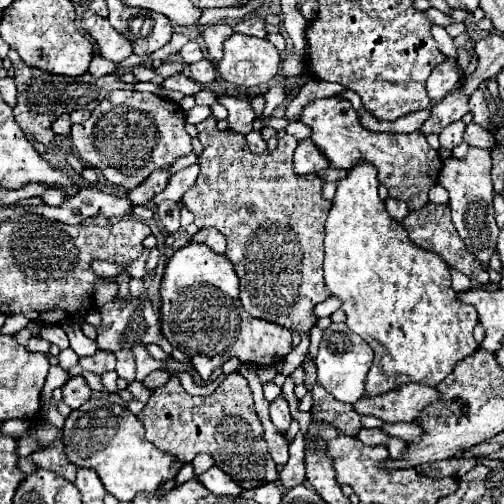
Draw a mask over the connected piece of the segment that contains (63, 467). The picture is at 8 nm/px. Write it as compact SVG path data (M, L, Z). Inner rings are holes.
M58 434L58 438L56 438L56 442L54 442L52 448L40 450L40 452L32 454L30 458L32 458L38 466L48 468L48 470L54 470L54 472L58 472L60 476L64 476L64 478L70 480L70 482L74 482L74 478L76 478L76 466L74 466L72 462L68 462L60 434Z

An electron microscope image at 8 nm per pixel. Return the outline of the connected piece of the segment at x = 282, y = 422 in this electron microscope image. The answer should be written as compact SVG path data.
M282 396L270 404L270 416L272 416L272 422L274 422L276 430L286 438L292 416L290 416L290 410L288 410L288 402Z

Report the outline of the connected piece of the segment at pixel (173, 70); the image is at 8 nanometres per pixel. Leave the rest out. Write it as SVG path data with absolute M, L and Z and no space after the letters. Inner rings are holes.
M174 60L174 62L164 62L156 72L160 72L164 78L170 78L170 76L182 72L182 70L184 70L184 64L178 62L178 60Z

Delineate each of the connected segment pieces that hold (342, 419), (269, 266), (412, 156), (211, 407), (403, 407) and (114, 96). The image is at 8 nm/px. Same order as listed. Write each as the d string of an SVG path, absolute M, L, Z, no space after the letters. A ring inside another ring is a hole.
M304 358L302 370L306 374L304 384L312 394L312 422L326 422L332 428L338 428L342 434L356 436L360 432L360 414L354 412L352 404L344 404L328 394L316 380L316 364L310 358Z
M216 118L196 124L198 138L204 146L202 156L198 158L200 174L196 184L184 194L184 206L194 214L194 224L198 228L214 226L226 240L226 258L232 262L238 280L240 280L240 302L246 312L254 318L274 322L288 328L290 332L310 334L310 328L318 322L314 316L316 304L328 300L332 294L324 284L324 224L332 208L332 202L322 198L324 182L318 176L298 176L292 170L292 156L298 140L294 136L284 136L278 140L274 150L264 150L262 154L250 152L246 138L232 130L218 130Z
M324 98L314 100L302 110L302 122L306 122L314 132L314 144L324 152L334 168L348 170L356 164L368 162L378 168L378 182L390 190L390 196L404 200L410 210L416 210L428 202L428 190L438 184L438 172L442 168L440 154L432 150L426 138L420 132L412 134L388 134L388 132L370 132L366 130L356 110L348 100Z
M238 372L226 376L220 382L218 390L206 398L190 396L188 392L184 392L180 380L176 376L172 376L168 384L164 384L152 392L150 402L144 406L144 410L138 414L138 418L146 430L146 440L152 442L156 448L174 454L182 464L192 462L196 458L196 454L200 454L200 452L208 452L208 454L212 454L216 466L220 470L224 470L228 476L232 476L232 480L236 480L240 484L240 488L256 488L260 484L278 480L278 468L276 468L272 456L268 454L266 442L262 438L262 424L260 424L260 418L254 408L252 390L250 390L246 378Z
M408 384L382 396L364 396L354 404L354 408L362 416L376 416L382 422L412 422L428 404L436 400L436 388L430 388L426 384Z
M114 90L106 94L106 98L96 106L96 110L86 122L72 126L70 138L80 160L86 162L84 166L96 168L106 178L106 182L132 190L138 184L142 184L154 170L168 170L178 158L188 156L192 152L192 138L184 130L184 124L186 124L184 110L166 98L160 98L150 92Z

